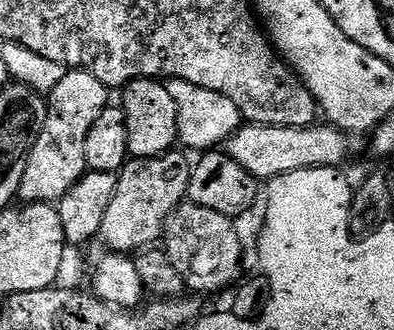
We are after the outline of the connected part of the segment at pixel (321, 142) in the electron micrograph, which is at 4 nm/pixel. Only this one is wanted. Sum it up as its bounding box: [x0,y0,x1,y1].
[226,122,349,180]

